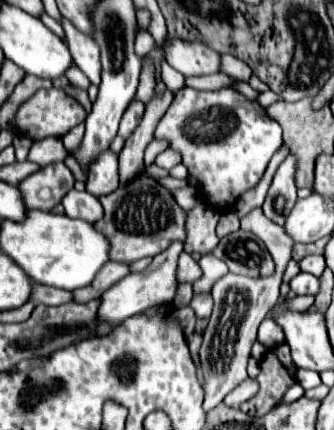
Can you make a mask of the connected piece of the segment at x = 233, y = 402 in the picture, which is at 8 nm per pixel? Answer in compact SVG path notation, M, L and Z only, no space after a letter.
M248 377L248 379L246 379L244 383L240 383L232 393L228 393L228 397L224 399L224 403L226 403L228 407L238 409L240 403L252 399L256 393L258 393L258 381L252 379L252 377Z

